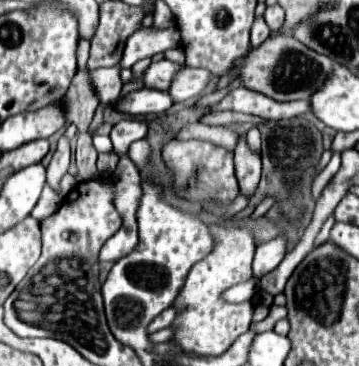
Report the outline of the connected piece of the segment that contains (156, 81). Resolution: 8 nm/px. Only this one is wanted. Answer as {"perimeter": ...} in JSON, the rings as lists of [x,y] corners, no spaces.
{"perimeter":[[[156,61],[156,63],[152,63],[146,71],[144,71],[144,75],[142,75],[142,83],[144,83],[144,87],[148,87],[148,89],[160,89],[160,91],[166,91],[168,89],[168,85],[170,85],[170,81],[172,81],[172,77],[174,77],[174,73],[176,71],[180,71],[182,67],[180,65],[176,65],[176,63],[172,63],[172,61]]]}

